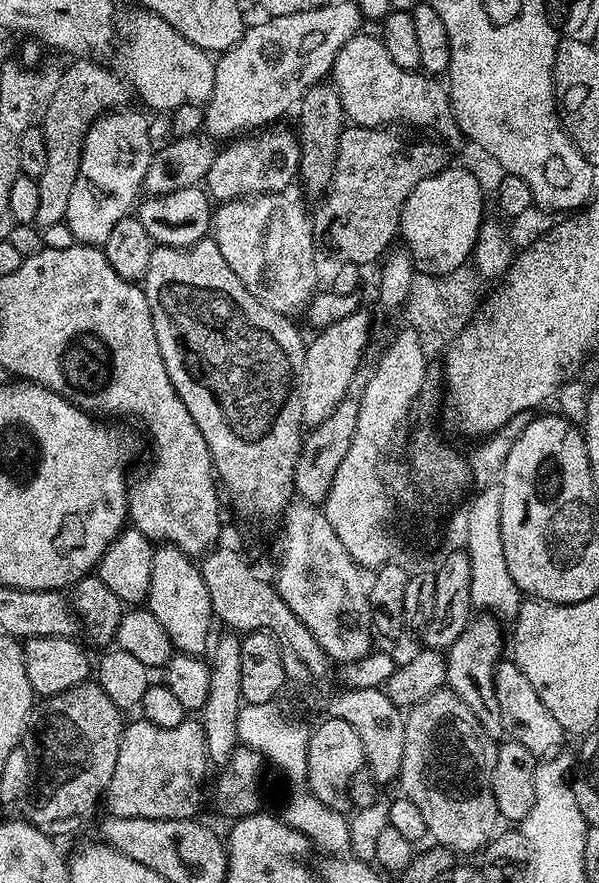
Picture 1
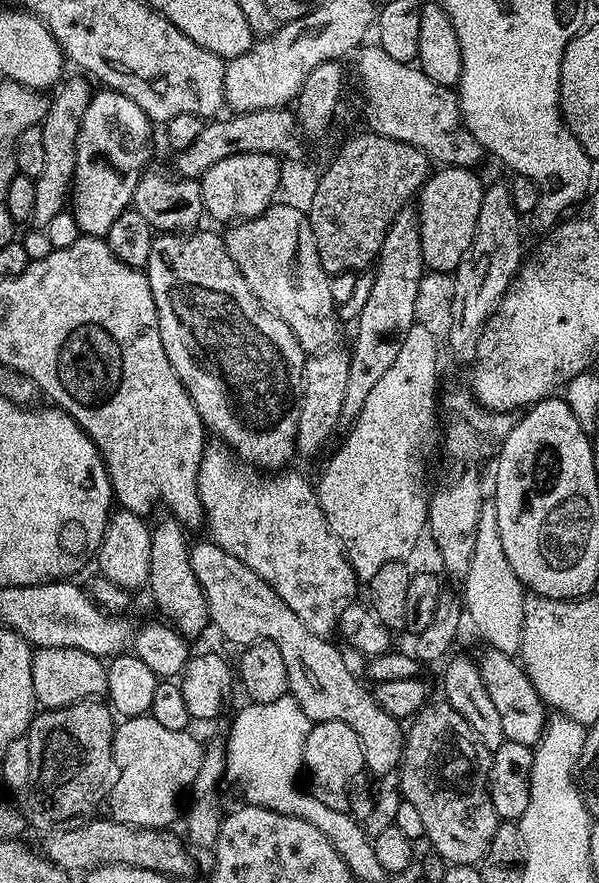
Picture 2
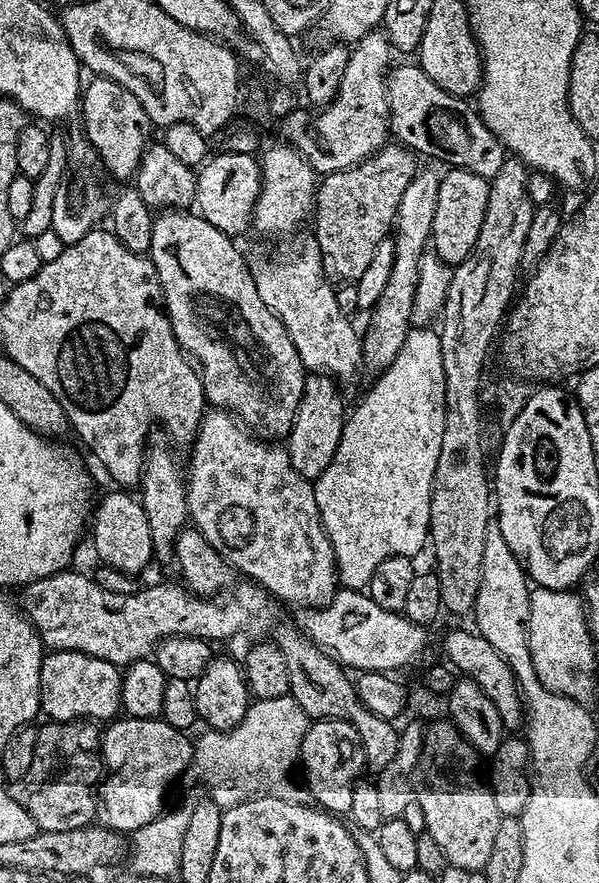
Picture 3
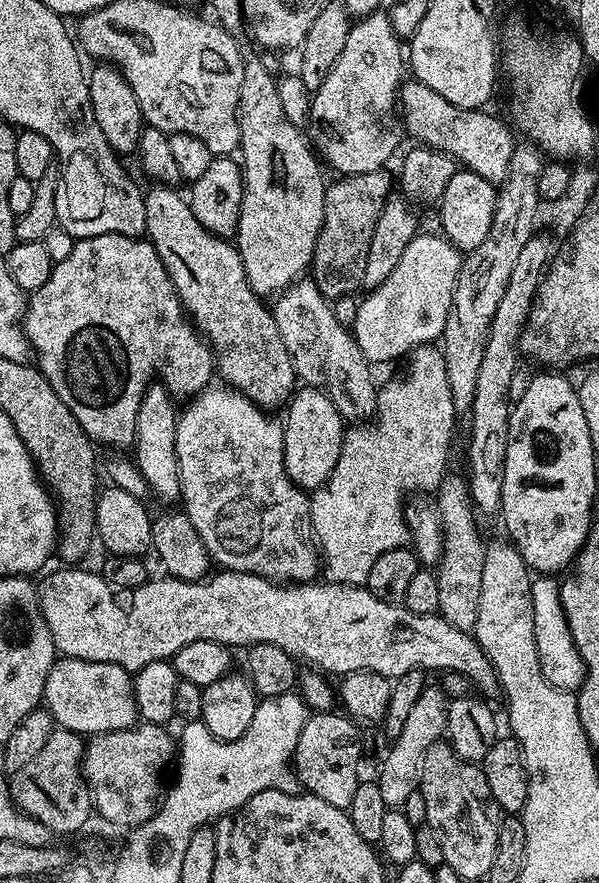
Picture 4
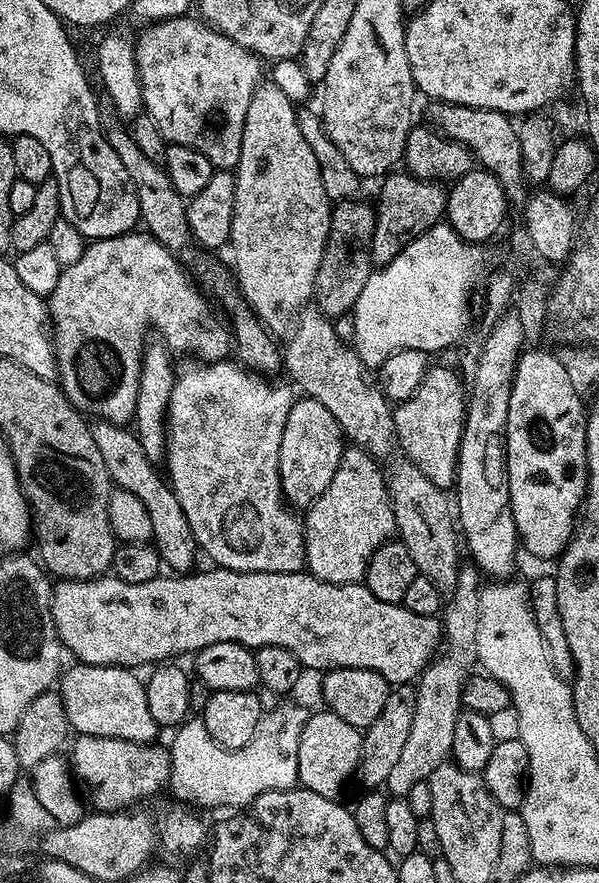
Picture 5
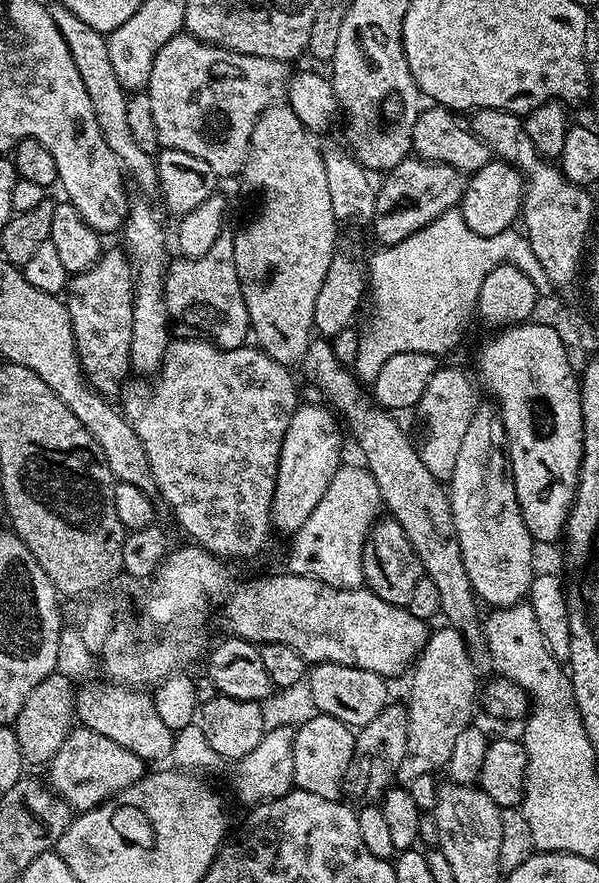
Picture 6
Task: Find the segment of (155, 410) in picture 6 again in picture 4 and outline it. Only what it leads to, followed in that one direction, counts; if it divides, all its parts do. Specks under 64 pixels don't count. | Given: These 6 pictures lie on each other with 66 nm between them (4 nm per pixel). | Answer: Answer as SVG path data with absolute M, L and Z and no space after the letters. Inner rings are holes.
M216 387L205 388L176 421L182 510L221 569L249 572L286 584L315 581L322 572L322 557L308 513L310 496L286 474L283 423L236 389Z

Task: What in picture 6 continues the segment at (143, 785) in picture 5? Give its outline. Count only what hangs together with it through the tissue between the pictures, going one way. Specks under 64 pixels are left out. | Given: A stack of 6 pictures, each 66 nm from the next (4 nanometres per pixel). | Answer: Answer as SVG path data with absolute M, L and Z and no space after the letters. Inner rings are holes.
M76 726L66 742L62 742L58 754L54 754L52 761L47 764L46 772L47 783L56 795L69 808L81 813L127 793L128 788L146 774L146 761L138 754L130 754L130 750L118 746L118 742L110 742L110 738L102 738L102 734Z

